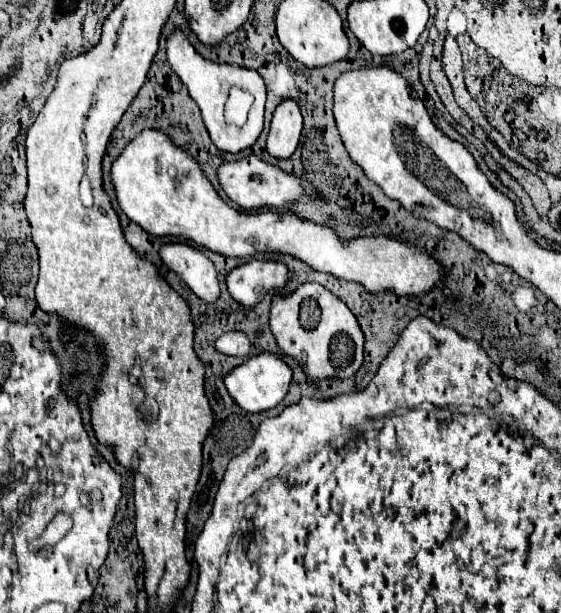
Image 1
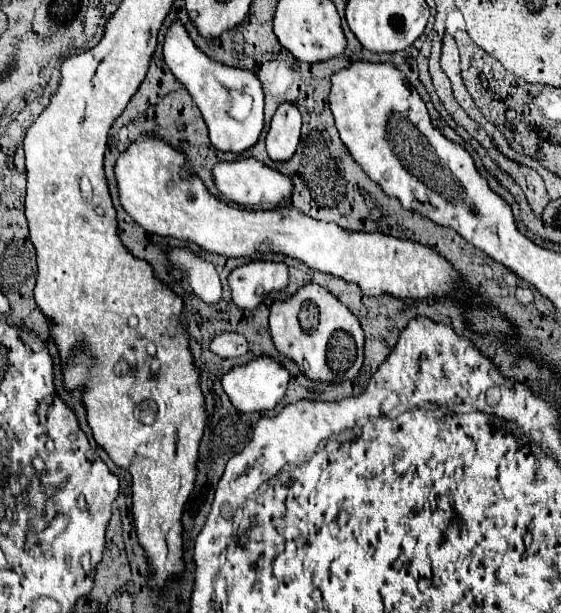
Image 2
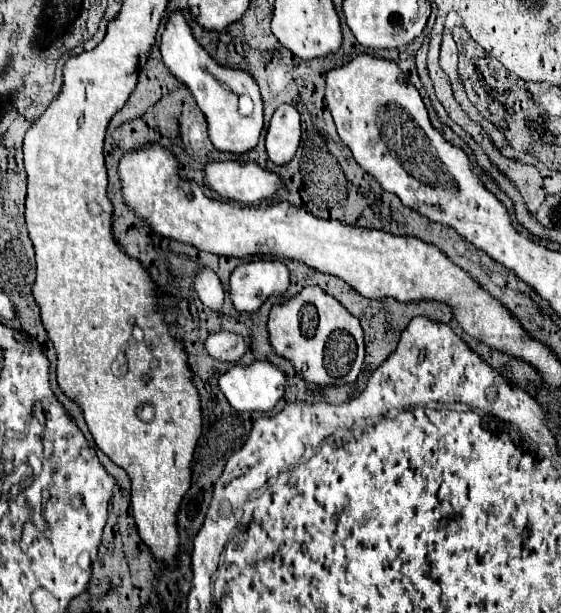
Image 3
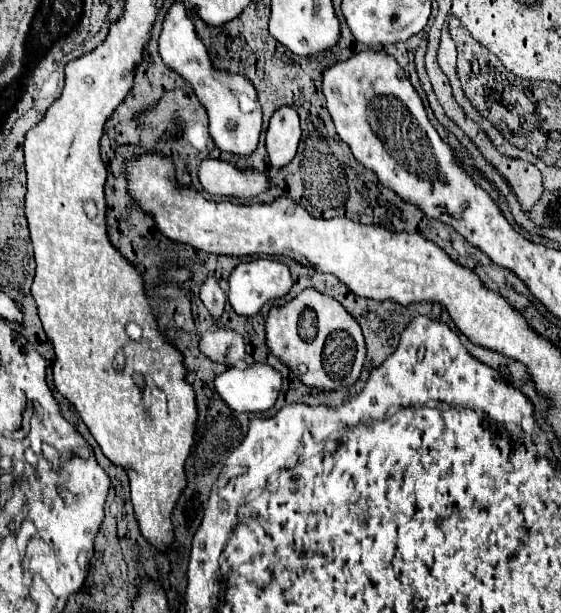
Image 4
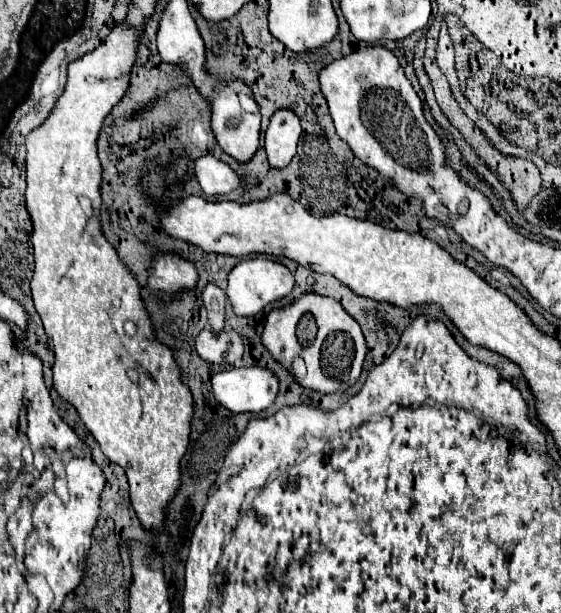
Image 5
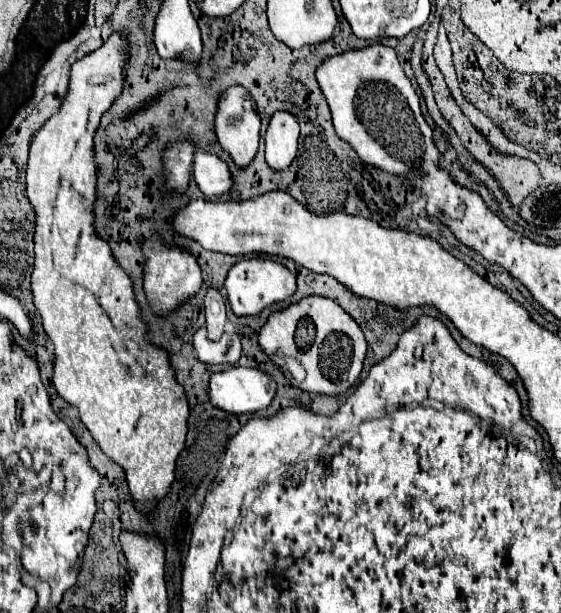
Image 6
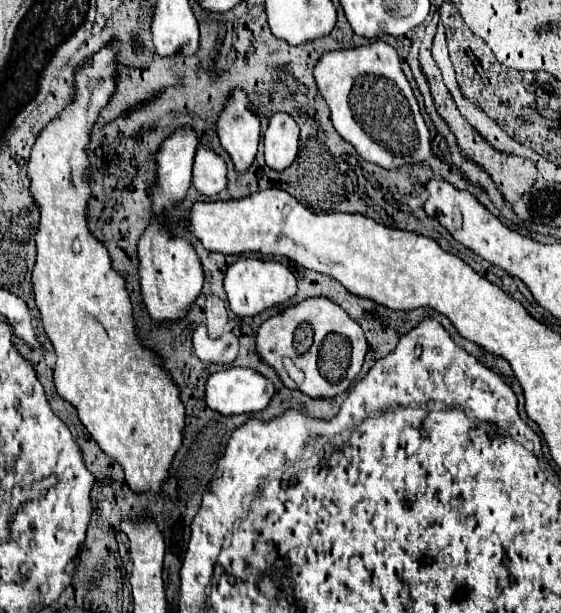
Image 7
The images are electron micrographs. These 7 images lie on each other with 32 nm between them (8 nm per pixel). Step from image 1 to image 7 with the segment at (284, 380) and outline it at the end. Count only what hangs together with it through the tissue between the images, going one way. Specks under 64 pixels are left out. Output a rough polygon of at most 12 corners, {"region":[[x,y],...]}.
{"region":[[252,368],[210,374],[206,404],[220,414],[254,414],[274,384]]}

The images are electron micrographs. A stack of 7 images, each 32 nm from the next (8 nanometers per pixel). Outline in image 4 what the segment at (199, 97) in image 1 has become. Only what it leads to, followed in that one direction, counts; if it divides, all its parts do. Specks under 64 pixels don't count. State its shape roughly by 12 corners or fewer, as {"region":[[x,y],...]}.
{"region":[[178,2],[158,50],[192,86],[220,150],[252,154],[262,106],[244,74],[218,70]]}

